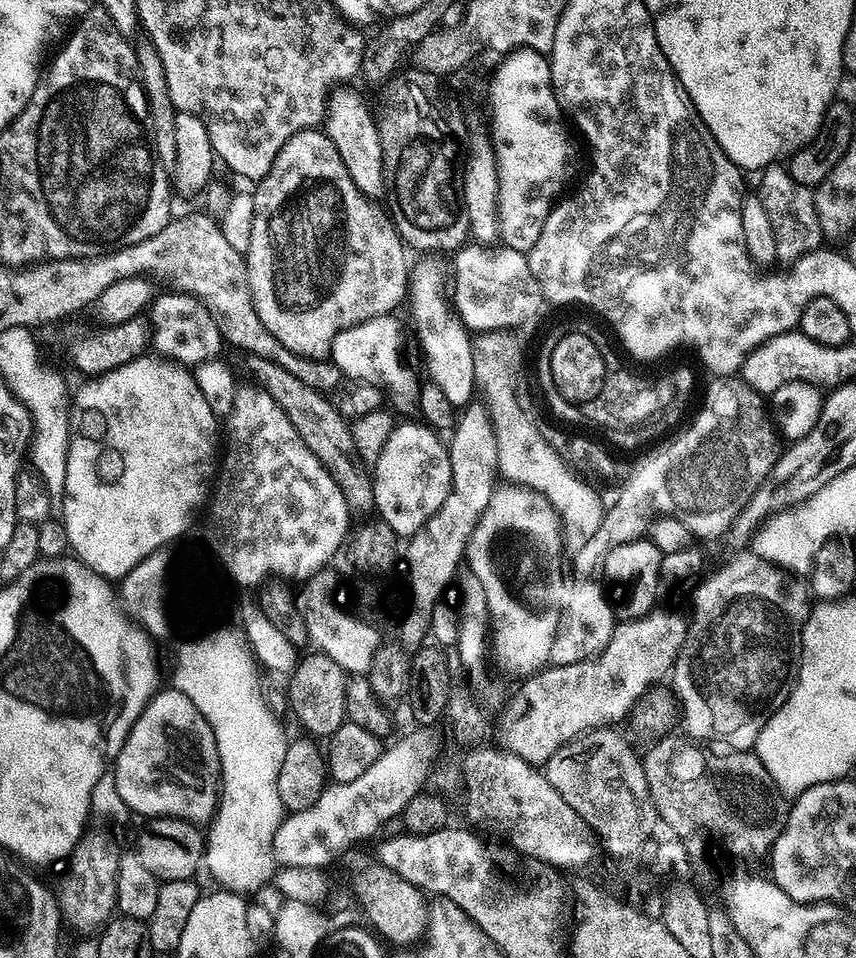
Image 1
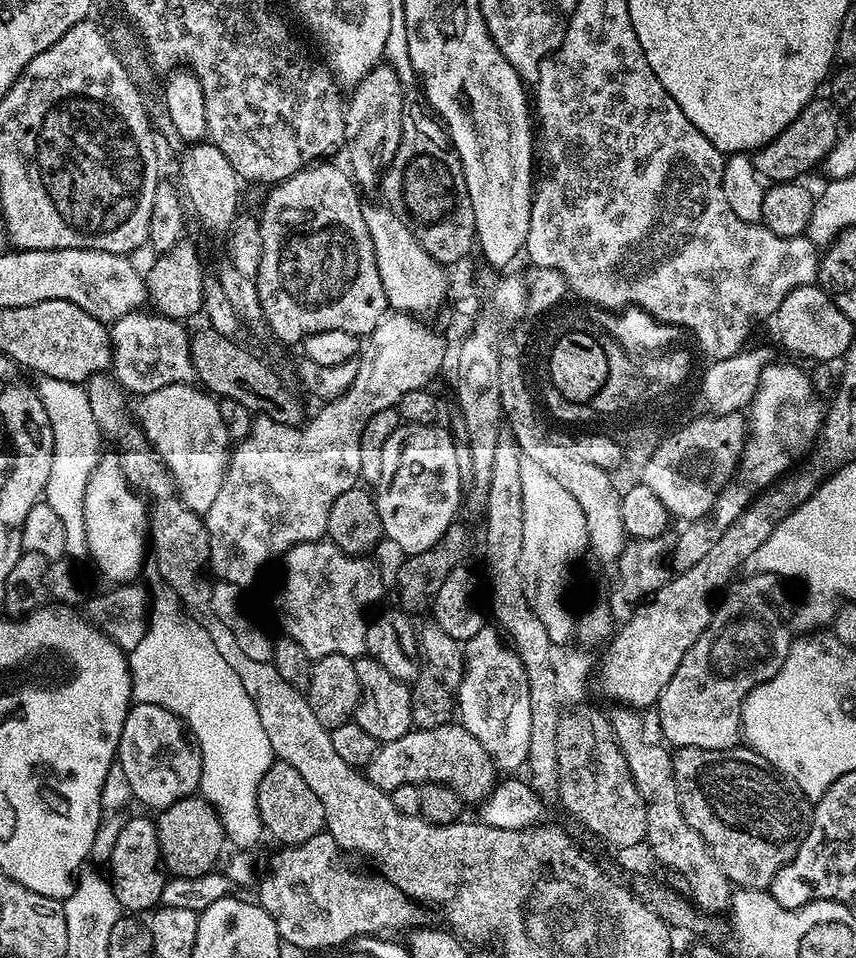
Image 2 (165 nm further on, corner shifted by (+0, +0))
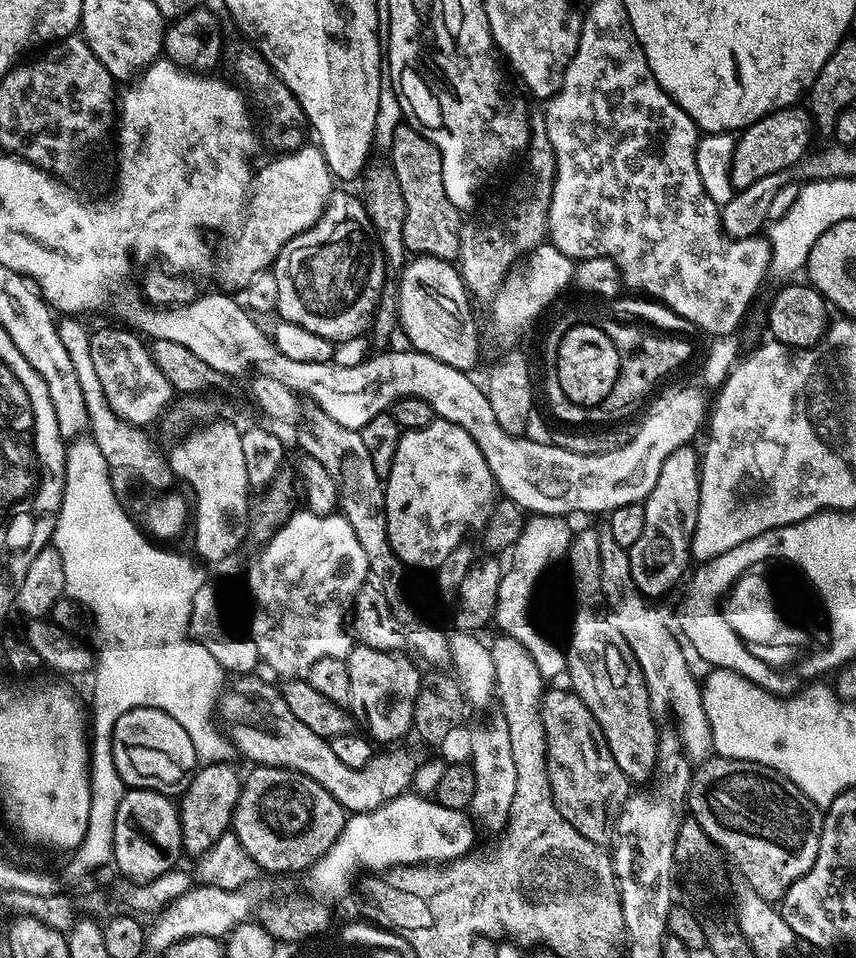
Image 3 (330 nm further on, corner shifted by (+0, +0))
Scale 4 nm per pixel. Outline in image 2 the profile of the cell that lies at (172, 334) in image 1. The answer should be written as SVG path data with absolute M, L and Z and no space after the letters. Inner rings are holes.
M148 310L127 312L122 318L111 321L110 372L125 393L139 398L154 390L162 390L162 386L192 384L196 380L190 332L184 328L187 327L181 321L171 320L168 316L153 314Z

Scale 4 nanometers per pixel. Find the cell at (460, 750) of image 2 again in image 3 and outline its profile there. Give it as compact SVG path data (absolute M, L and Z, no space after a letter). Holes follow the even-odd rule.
M244 674L239 678L233 679L230 687L221 695L218 705L218 720L222 725L223 731L231 740L233 747L251 763L265 768L288 768L292 772L301 772L304 776L314 778L316 782L322 785L330 795L344 807L345 813L355 814L357 812L373 812L382 806L389 804L394 798L405 795L413 787L416 779L417 757L414 758L408 752L384 752L373 755L366 766L355 768L346 766L334 754L331 743L325 737L314 734L294 710L286 704L286 698L279 687L267 684L264 680L259 680L256 674Z

